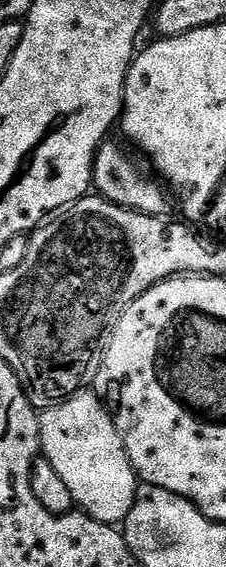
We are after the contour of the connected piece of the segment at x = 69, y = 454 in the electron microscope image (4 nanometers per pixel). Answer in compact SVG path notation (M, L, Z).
M80 393L56 402L47 412L44 410L40 414L39 434L42 458L47 459L65 480L69 493L73 493L76 508L102 523L122 524L135 504L137 476L113 425L111 412L103 406L103 402L93 393Z

